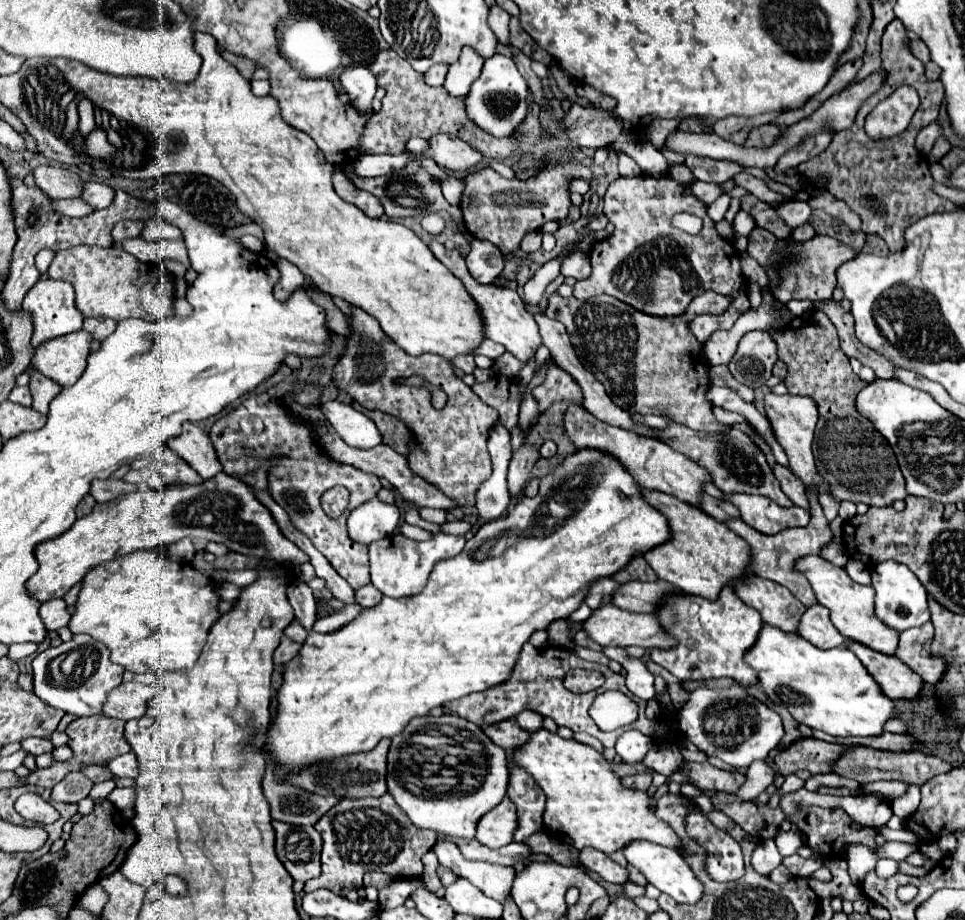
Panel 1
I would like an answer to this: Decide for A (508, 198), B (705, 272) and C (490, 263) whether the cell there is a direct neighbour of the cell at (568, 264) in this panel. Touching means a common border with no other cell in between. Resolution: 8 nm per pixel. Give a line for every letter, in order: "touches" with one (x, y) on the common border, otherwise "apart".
A: apart
B: touches (590, 267)
C: apart

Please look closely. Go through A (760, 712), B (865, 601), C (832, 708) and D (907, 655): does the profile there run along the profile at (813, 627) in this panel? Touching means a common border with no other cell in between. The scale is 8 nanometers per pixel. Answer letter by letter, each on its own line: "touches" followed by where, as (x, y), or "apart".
A: apart
B: touches (831, 621)
C: touches (817, 645)
D: apart

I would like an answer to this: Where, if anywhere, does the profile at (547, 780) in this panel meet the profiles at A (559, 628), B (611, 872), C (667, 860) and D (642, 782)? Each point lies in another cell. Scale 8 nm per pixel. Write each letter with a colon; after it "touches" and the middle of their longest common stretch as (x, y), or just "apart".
A: apart
B: touches (595, 848)
C: touches (649, 841)
D: touches (631, 788)

